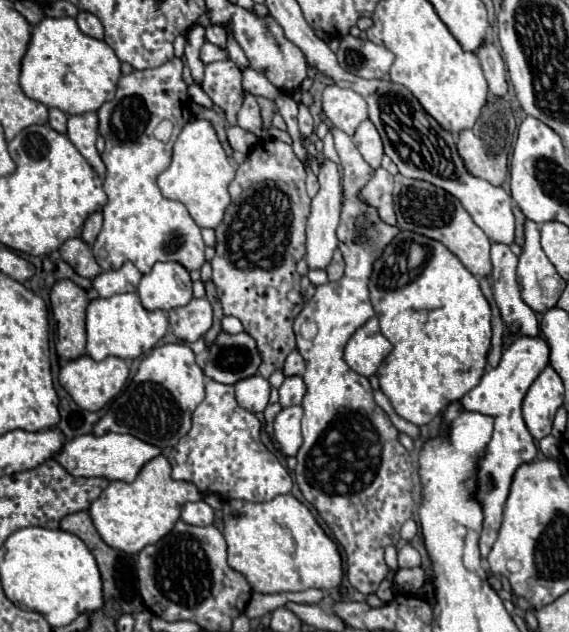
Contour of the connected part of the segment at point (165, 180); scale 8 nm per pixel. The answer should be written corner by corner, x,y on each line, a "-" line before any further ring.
193,120
189,122
175,140
171,166
159,176
159,188
165,198
181,202
191,218
201,228
217,228
223,220
225,208
231,198
227,192
229,182
235,178
235,170
229,164
229,158
215,134
215,128
209,120

